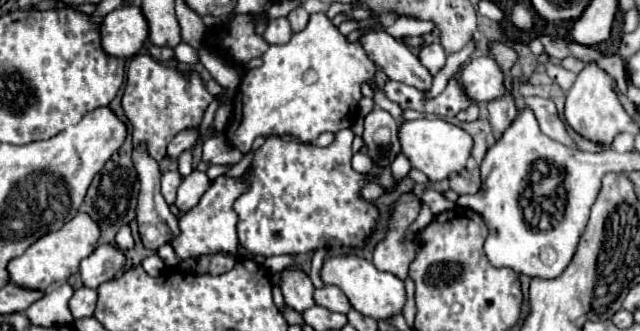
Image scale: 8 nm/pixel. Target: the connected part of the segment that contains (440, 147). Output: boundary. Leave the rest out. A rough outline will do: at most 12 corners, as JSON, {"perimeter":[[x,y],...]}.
{"perimeter":[[441,118],[405,122],[401,150],[431,182],[465,170],[473,140]]}

